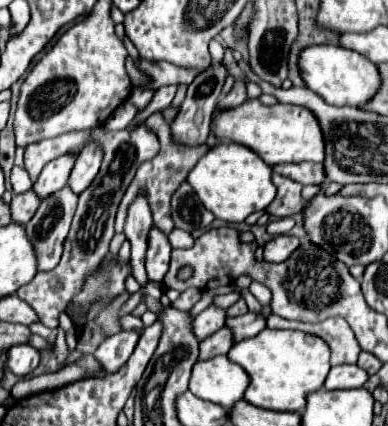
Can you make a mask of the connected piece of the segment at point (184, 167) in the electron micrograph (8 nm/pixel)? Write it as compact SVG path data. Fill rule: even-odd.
M154 112L148 120L146 120L146 126L158 136L158 142L160 142L160 152L152 158L152 160L146 160L140 164L138 172L136 172L136 178L132 180L130 188L126 190L120 206L118 206L118 212L116 212L116 232L122 232L124 228L124 216L126 216L126 208L128 204L132 202L132 196L136 192L140 192L140 188L146 186L148 190L148 202L150 202L150 210L152 210L152 218L154 218L154 224L162 230L162 232L172 232L174 230L174 222L172 222L172 216L170 216L170 198L172 194L176 192L176 188L180 188L180 184L186 180L188 172L194 168L196 160L200 160L200 156L208 150L208 146L200 146L200 148L180 148L180 144L172 144L172 138L170 138L170 132L168 132L168 124L164 120L164 116L160 112Z

